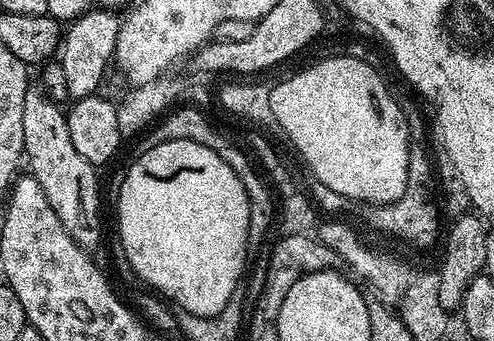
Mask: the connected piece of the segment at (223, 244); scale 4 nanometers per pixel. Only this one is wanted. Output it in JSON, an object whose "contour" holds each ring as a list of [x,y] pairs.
{"contour":[[[187,140],[163,142],[151,150],[141,152],[138,157],[138,160],[126,170],[125,177],[121,180],[121,189],[117,192],[117,232],[121,235],[121,248],[125,251],[126,262],[133,267],[133,272],[139,279],[146,280],[150,284],[145,283],[154,293],[160,294],[166,301],[174,300],[183,311],[197,316],[193,318],[218,316],[227,305],[234,303],[236,296],[233,295],[237,292],[237,283],[240,282],[241,275],[245,272],[245,255],[250,255],[251,252],[249,247],[249,199],[247,190],[243,190],[243,182],[239,182],[235,170],[231,170],[231,166],[227,166],[227,162],[223,162],[223,158],[219,158],[219,154],[215,154],[215,150],[211,150],[199,142]]]}

